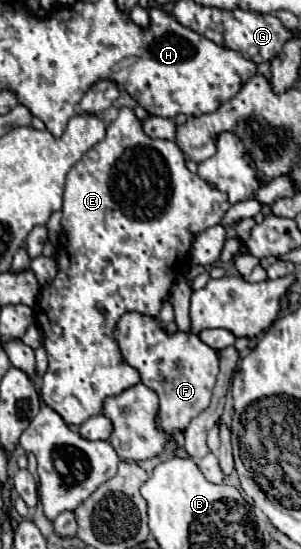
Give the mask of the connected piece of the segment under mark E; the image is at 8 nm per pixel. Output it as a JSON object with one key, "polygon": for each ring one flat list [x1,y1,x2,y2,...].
{"polygon":[[122,107,120,115,116,121,112,121,106,129,106,137,94,145,66,175,66,187,64,187,64,207,62,207,62,249,68,253,70,265,58,265,58,273,52,279,52,283,44,289,40,301,34,307,36,313,36,323,40,327,40,331,44,331,44,349,48,353,48,369,41,379,41,396,43,401,48,405,52,405,52,409,68,423,68,425,82,425,86,419,102,413,104,407,104,399,108,397,116,397,120,395,124,389,140,383,140,375,138,369,130,367,118,347,118,341,114,337,114,327,118,323,118,319,126,313,126,311,138,311,142,315,158,315,162,303,168,299,170,287,174,285,174,281,184,273,186,269,186,257,190,251,190,243,192,237,212,225,218,225,220,219,224,217,224,213,230,209,230,203,226,201,226,195,222,195,220,191,208,187,196,173,188,171,184,165,184,155,180,151,180,147,174,141,166,141,166,139,152,139,142,131,142,121,134,115,134,111,130,107]]}

